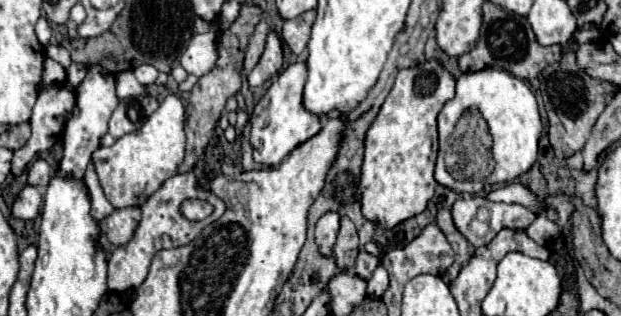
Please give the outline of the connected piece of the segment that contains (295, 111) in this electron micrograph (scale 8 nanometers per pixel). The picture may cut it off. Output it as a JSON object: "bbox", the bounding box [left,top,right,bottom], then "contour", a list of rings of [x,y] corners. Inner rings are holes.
{"bbox":[251,63,321,167],"contour":[[[305,63],[289,65],[283,73],[279,73],[277,81],[269,87],[269,91],[267,91],[269,105],[265,109],[257,107],[257,111],[251,115],[251,123],[255,123],[253,129],[259,135],[257,139],[251,141],[253,159],[259,165],[279,167],[291,155],[293,149],[297,149],[301,143],[305,143],[307,139],[311,139],[313,135],[317,135],[321,131],[319,117],[309,113],[303,107],[303,85],[305,85],[305,79],[307,79]],[[261,125],[265,125],[263,133],[261,133]]]}

